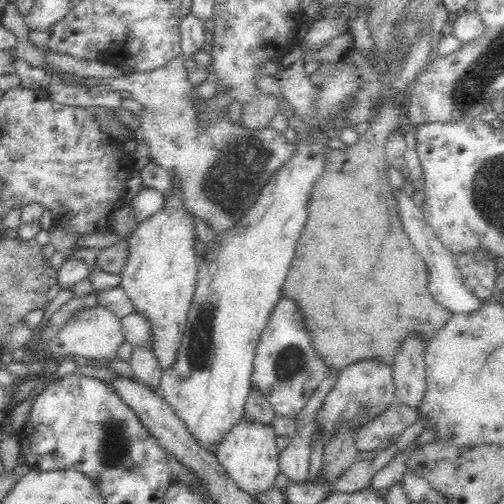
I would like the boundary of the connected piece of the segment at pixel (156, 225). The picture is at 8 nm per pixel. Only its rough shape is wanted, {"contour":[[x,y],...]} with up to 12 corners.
{"contour":[[177,188],[130,235],[119,285],[163,373],[178,360],[198,268]]}

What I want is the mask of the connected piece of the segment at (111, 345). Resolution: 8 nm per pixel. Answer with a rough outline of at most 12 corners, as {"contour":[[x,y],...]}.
{"contour":[[103,306],[85,308],[48,342],[48,360],[101,360],[125,343]]}

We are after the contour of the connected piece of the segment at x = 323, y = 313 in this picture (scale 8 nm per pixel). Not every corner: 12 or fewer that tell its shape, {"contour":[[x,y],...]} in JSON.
{"contour":[[380,98],[328,150],[282,294],[328,371],[452,318],[392,194]]}

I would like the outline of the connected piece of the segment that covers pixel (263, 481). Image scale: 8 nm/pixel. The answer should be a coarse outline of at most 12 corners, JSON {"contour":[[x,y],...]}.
{"contour":[[244,414],[215,444],[236,485],[254,496],[279,472],[272,423]]}

